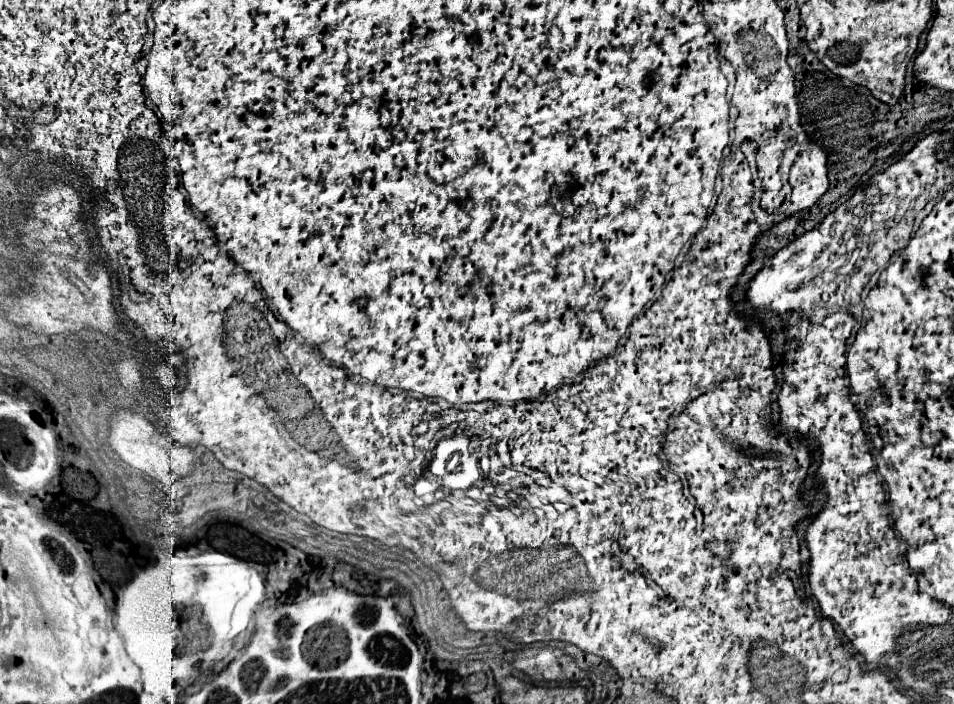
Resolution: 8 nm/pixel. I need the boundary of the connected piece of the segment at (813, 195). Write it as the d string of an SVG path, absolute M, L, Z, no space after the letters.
M816 145L816 149L804 151L794 161L790 169L790 185L792 185L792 209L800 213L812 207L828 189L827 167L828 151Z

